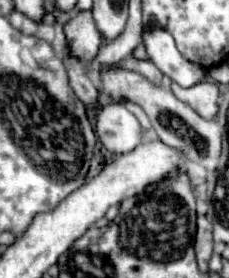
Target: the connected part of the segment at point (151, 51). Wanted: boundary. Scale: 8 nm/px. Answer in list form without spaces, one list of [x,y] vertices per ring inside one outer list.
[[[146,24],[142,28],[142,44],[148,52],[148,58],[158,66],[158,70],[170,76],[180,86],[188,88],[206,78],[204,68],[200,68],[198,64],[192,64],[178,52],[170,32],[164,32],[154,24]]]

